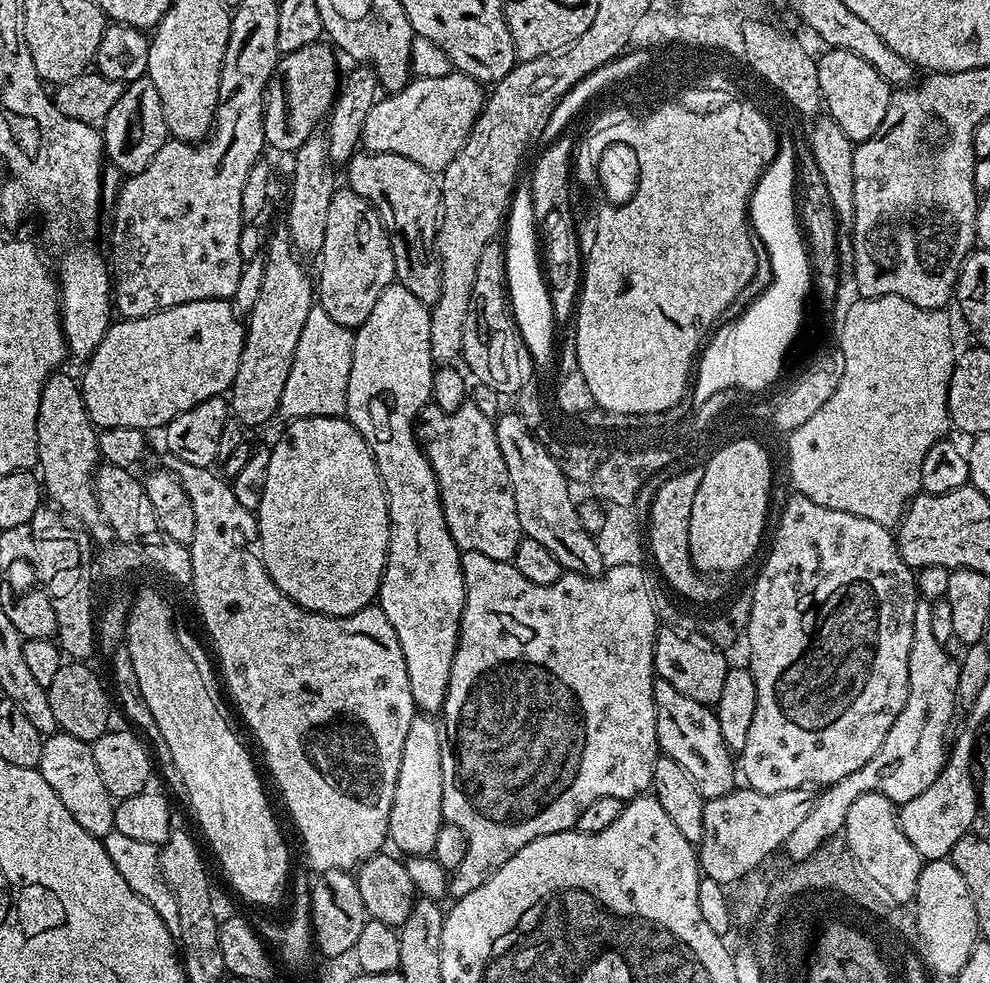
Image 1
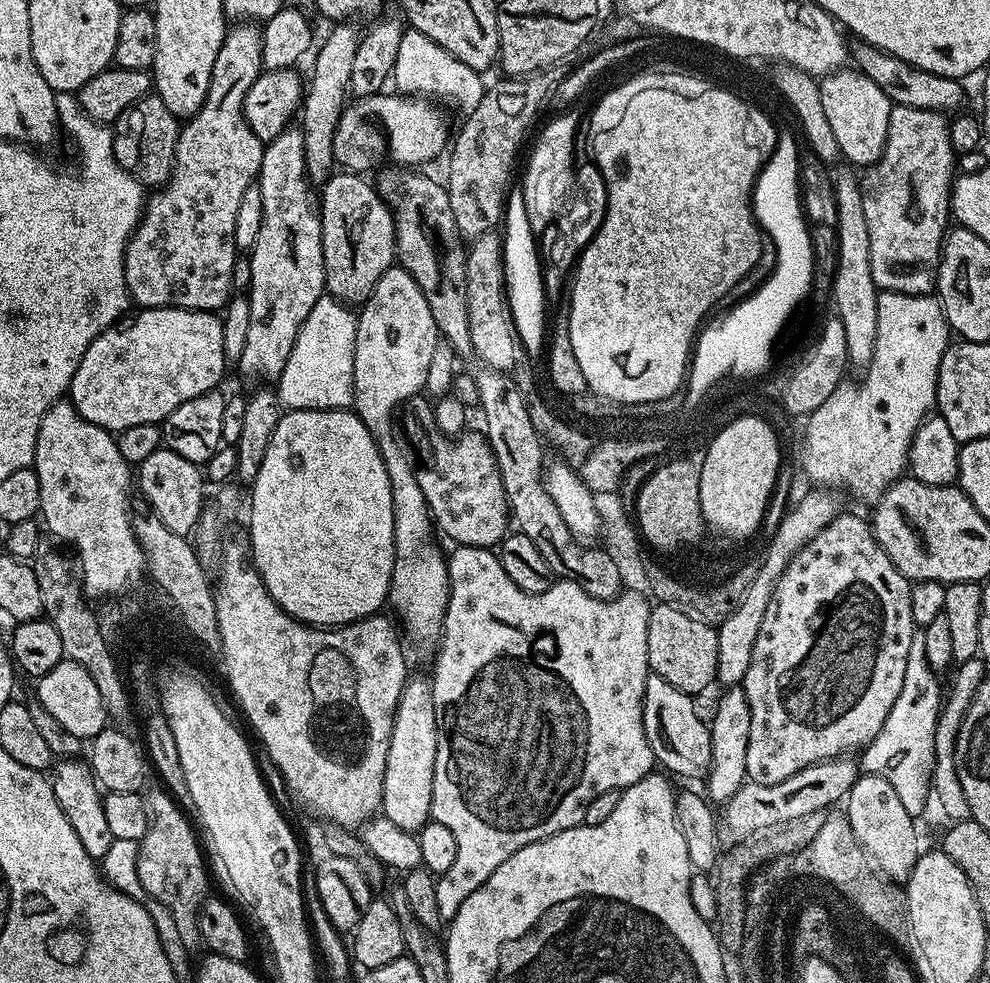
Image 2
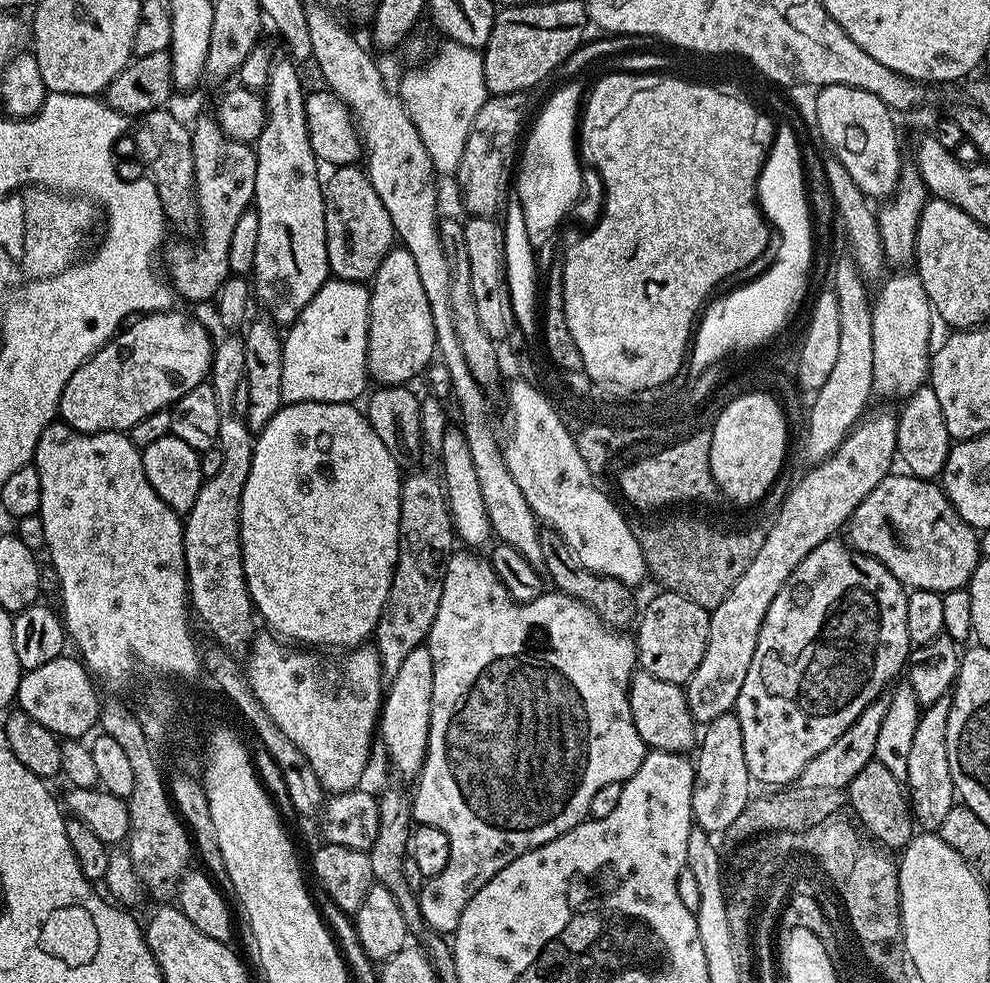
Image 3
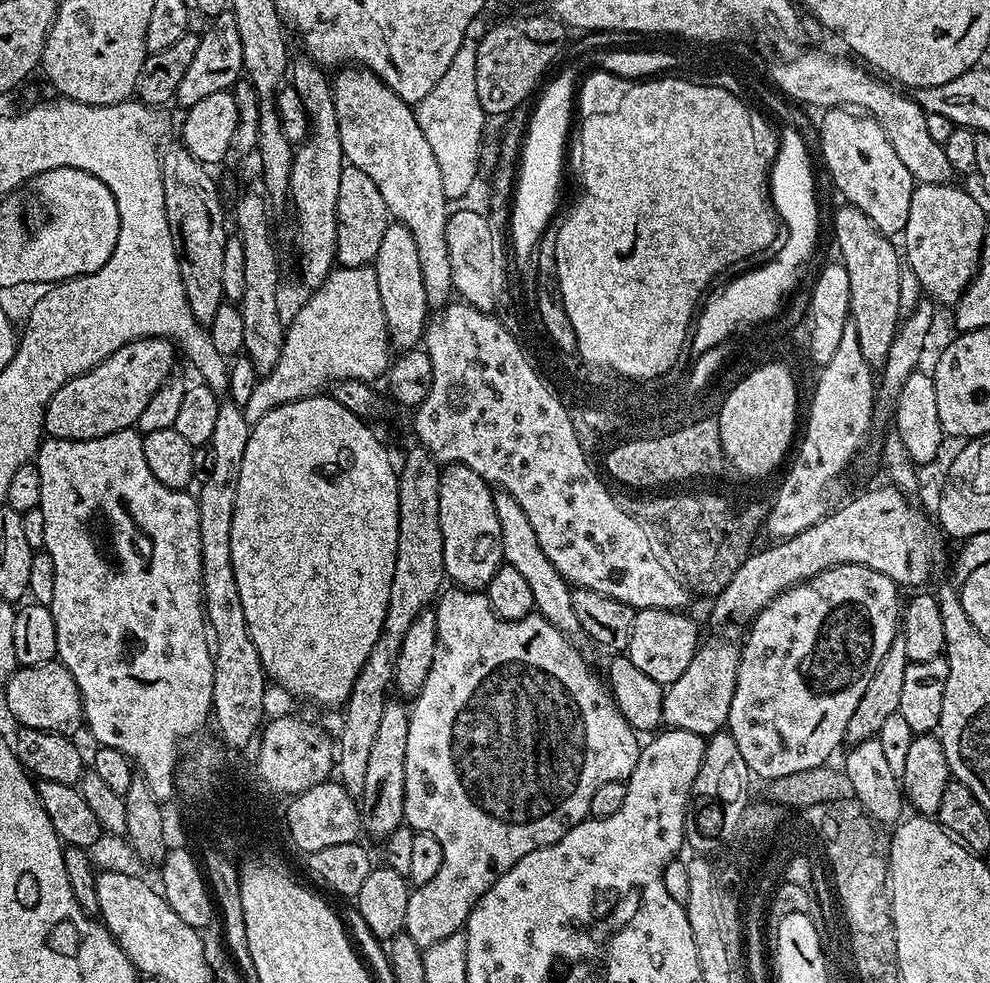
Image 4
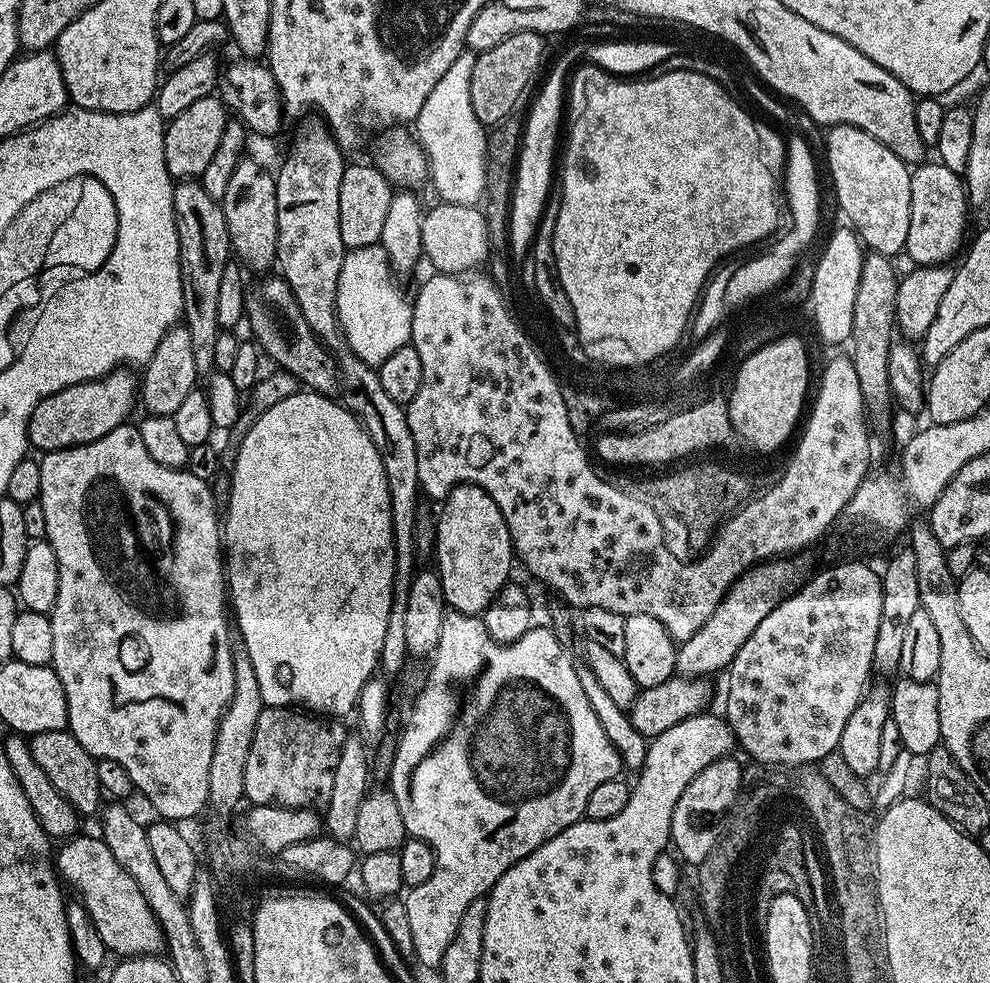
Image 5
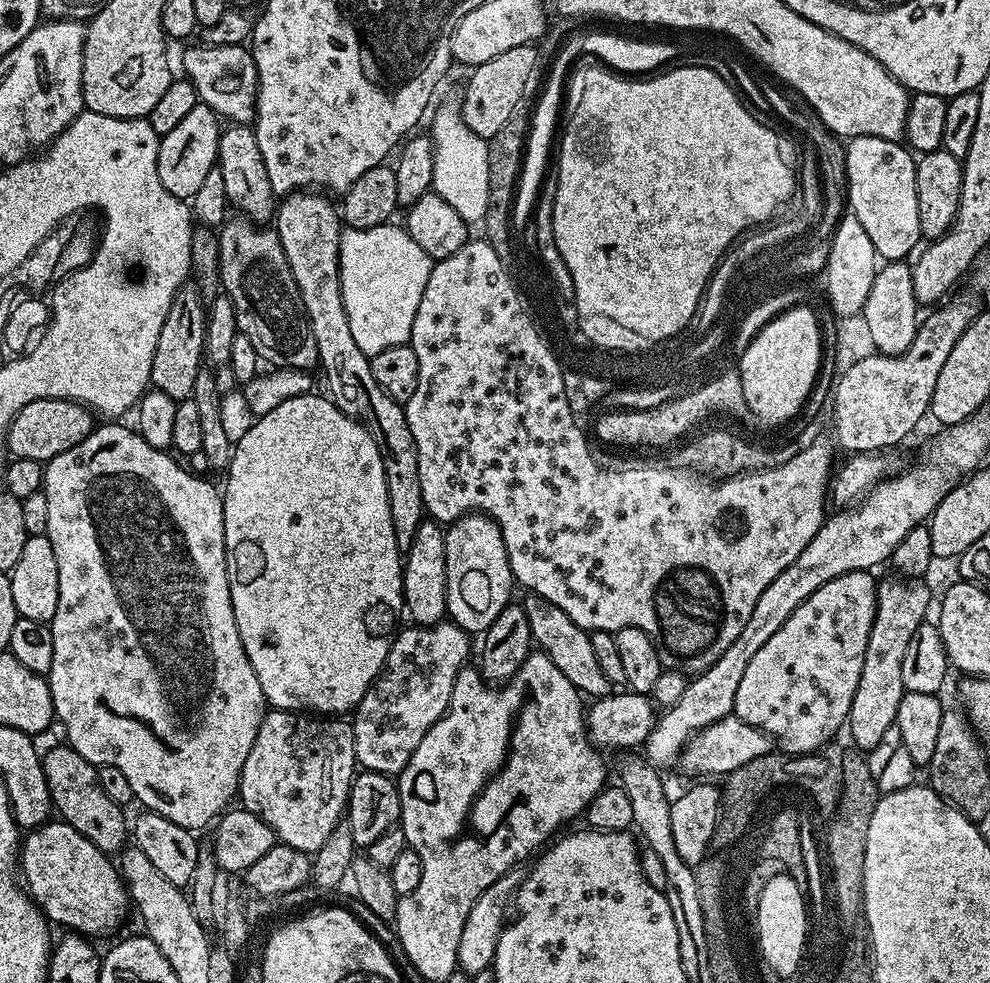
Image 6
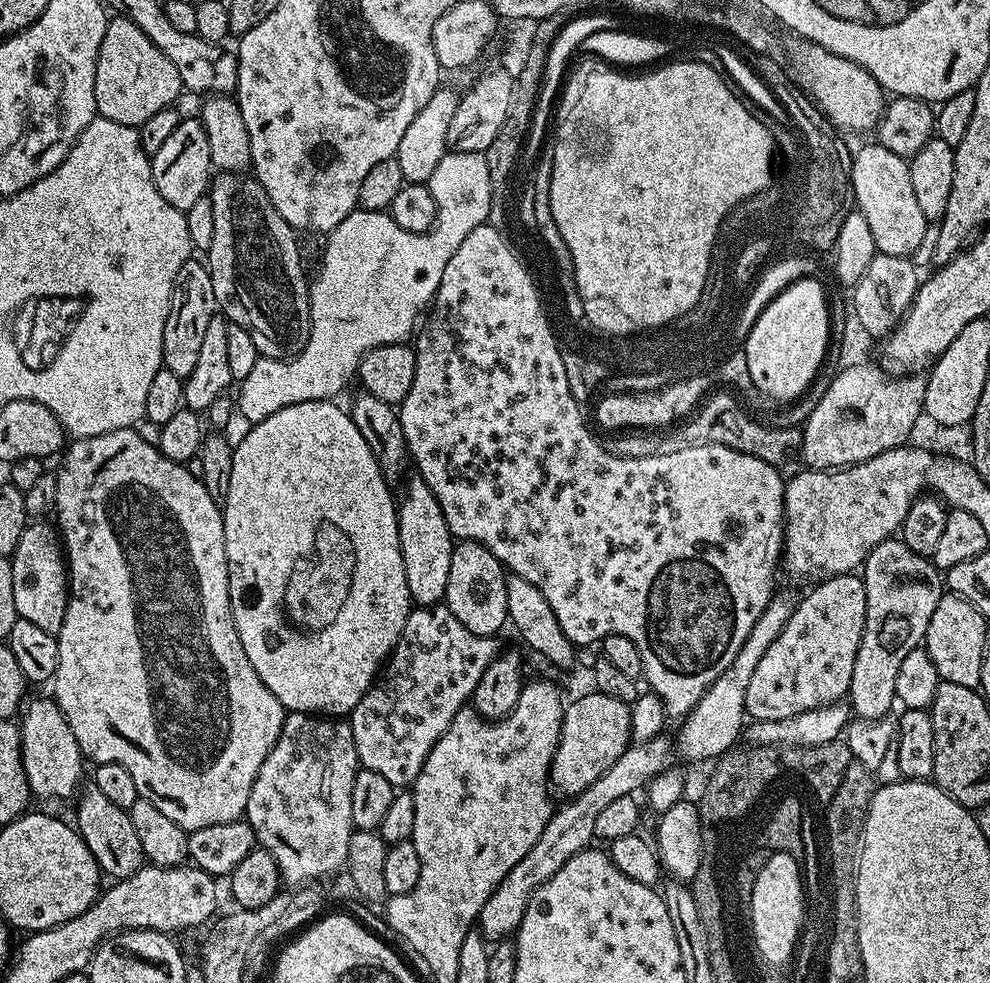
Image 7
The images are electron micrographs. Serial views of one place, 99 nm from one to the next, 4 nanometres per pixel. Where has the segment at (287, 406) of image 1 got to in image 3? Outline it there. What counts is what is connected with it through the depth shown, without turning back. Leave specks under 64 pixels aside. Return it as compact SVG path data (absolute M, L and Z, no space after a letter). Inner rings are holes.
M328 279L283 337L282 398L285 404L352 404L360 395L363 397L370 385L369 322L369 289L355 280Z

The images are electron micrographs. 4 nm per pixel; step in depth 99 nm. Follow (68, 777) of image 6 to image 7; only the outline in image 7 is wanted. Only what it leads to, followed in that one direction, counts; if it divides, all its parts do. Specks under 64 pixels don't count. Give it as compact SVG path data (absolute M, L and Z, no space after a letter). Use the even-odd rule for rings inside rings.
M91 782L85 783L79 789L75 804L74 827L86 842L90 854L94 854L96 865L105 877L112 876L113 881L124 880L145 867L142 842L138 842L138 833L134 830L134 822L130 822L128 809L114 806L114 802L109 802L102 795L102 790L98 790L98 786Z

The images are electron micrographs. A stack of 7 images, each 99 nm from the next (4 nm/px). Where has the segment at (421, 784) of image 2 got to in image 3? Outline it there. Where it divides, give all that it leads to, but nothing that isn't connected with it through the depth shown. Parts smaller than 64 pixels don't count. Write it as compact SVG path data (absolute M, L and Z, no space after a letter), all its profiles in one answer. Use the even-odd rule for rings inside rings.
M421 646L410 650L410 655L398 666L398 674L390 678L384 693L384 703L380 709L380 723L378 725L379 739L384 739L384 748L388 751L388 760L404 776L415 778L420 775L426 746L428 745L428 731L430 730L430 706L432 705L432 683L434 682L434 661L430 658L430 650Z

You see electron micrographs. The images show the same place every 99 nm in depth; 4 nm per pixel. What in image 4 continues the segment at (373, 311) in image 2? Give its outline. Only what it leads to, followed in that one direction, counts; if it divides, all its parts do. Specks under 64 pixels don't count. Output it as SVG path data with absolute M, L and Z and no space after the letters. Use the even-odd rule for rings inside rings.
M389 223L386 234L382 234L382 246L378 246L374 267L378 278L378 294L382 294L382 310L386 314L391 347L396 350L417 347L424 339L424 329L430 319L430 307L414 235L404 224Z

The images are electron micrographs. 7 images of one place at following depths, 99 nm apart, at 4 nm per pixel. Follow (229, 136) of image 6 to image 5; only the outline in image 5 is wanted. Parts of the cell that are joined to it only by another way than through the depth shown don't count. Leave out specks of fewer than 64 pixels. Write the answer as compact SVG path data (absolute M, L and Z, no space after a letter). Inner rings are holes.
M240 160L226 186L222 207L235 259L245 269L253 268L254 271L260 272L256 274L267 273L276 263L278 250L278 198L275 175L271 171L268 173L256 160Z

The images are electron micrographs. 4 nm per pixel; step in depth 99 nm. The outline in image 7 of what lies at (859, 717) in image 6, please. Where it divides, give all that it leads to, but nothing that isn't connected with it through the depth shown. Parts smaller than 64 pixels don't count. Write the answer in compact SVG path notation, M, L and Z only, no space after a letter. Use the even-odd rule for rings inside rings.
M889 538L874 546L872 553L864 560L862 579L866 590L866 622L854 662L854 674L850 678L848 696L851 711L859 719L877 720L888 716L892 704L897 703L894 678L898 678L898 666L902 666L902 661L906 654L910 654L910 650L919 648L924 643L926 626L930 626L930 614L934 614L934 606L938 606L942 595L942 572L929 557L910 550L903 539Z

